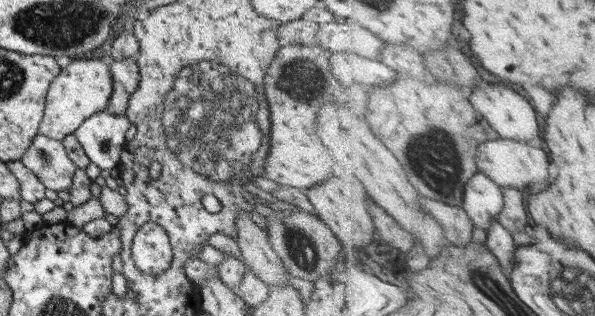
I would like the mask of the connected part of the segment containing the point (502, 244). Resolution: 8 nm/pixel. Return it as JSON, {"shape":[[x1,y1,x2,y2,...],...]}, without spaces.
{"shape":[[495,218,492,221,491,229,487,233,487,244,491,251,502,261,506,274,511,277,517,267,516,249,518,245,513,239,512,231,501,223,500,218]]}

